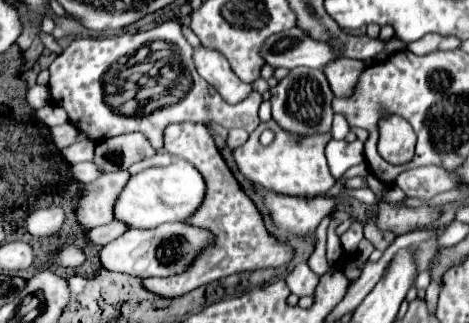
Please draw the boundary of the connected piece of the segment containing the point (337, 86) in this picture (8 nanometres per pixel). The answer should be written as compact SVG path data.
M336 58L334 62L330 62L330 64L326 64L322 68L322 72L326 74L326 78L328 78L330 86L332 86L332 92L336 96L352 94L352 90L356 86L356 78L360 76L362 70L364 70L362 62L350 60L350 58Z

